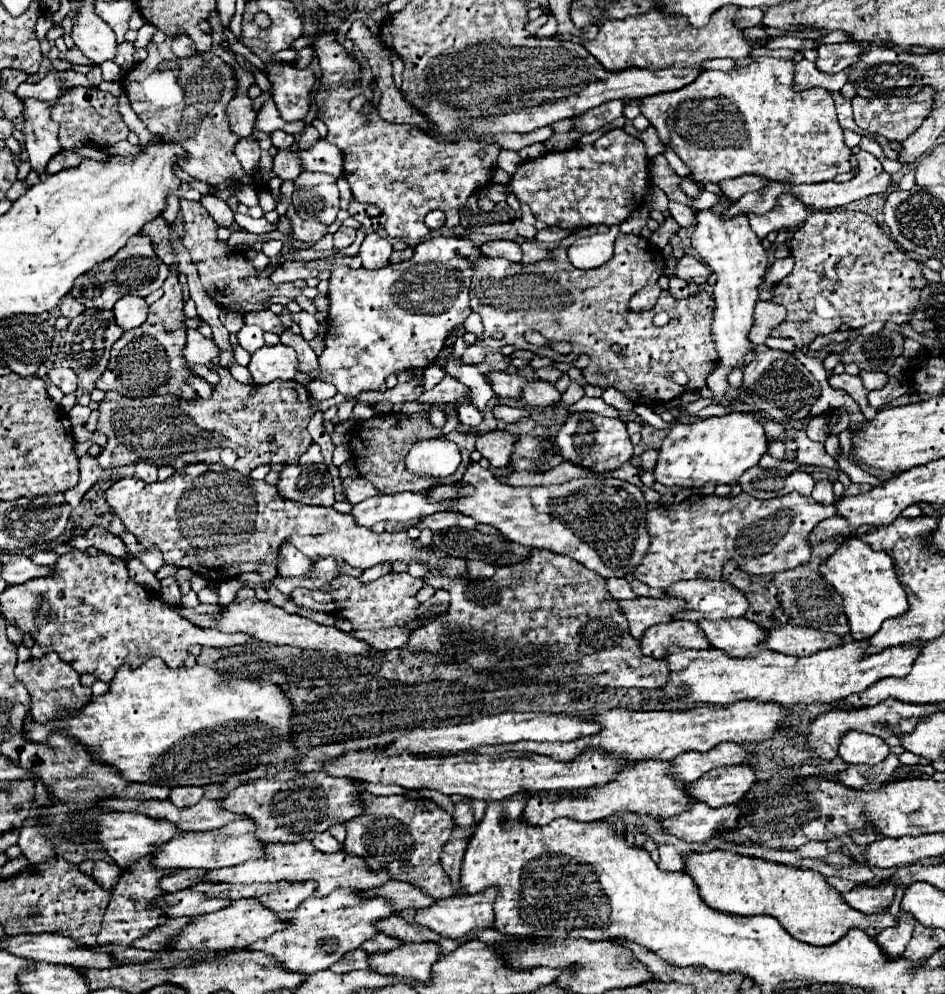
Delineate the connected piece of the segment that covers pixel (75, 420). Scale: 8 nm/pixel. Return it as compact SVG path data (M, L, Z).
M75 405L67 414L73 427L87 422L91 409L87 406Z

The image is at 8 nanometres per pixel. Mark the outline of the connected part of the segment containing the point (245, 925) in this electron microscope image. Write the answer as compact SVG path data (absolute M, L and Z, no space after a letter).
M239 900L239 902L231 902L227 908L211 912L211 914L203 914L191 920L191 924L187 924L187 928L183 928L183 932L179 932L179 936L175 936L175 940L171 942L171 948L175 950L223 950L223 948L245 948L255 940L261 940L265 936L271 936L273 932L277 932L279 928L285 928L283 922L277 922L275 912L269 908L263 908L261 902L257 900Z

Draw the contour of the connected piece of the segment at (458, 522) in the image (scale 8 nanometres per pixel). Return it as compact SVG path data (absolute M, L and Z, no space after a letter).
M445 510L445 512L429 514L429 516L421 518L419 522L415 522L413 526L417 526L419 530L429 528L429 530L433 530L433 532L439 532L439 530L443 530L443 528L455 528L455 526L459 526L459 528L467 528L467 530L473 530L475 524L477 524L477 522L475 522L473 518L469 518L469 516L463 516L463 514L455 514L455 512Z

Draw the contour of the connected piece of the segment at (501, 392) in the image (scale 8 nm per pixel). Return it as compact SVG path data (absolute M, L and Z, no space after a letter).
M489 370L487 380L497 396L503 398L519 398L521 390L527 382L523 374L507 374L505 370Z

